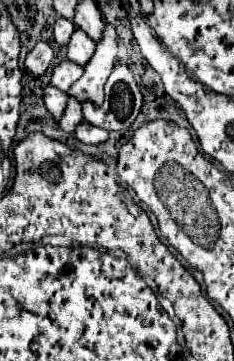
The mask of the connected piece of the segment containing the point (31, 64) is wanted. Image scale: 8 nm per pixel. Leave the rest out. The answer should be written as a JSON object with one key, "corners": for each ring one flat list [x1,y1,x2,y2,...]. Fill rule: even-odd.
{"corners":[[40,41,34,45,34,49,26,57,26,69,34,75,44,75,52,63,54,51,48,41]]}

